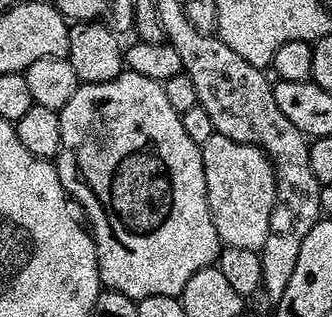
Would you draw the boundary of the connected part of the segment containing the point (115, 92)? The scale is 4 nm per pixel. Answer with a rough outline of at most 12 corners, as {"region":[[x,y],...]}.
{"region":[[124,71],[58,110],[98,279],[181,298],[218,260],[202,150]]}

